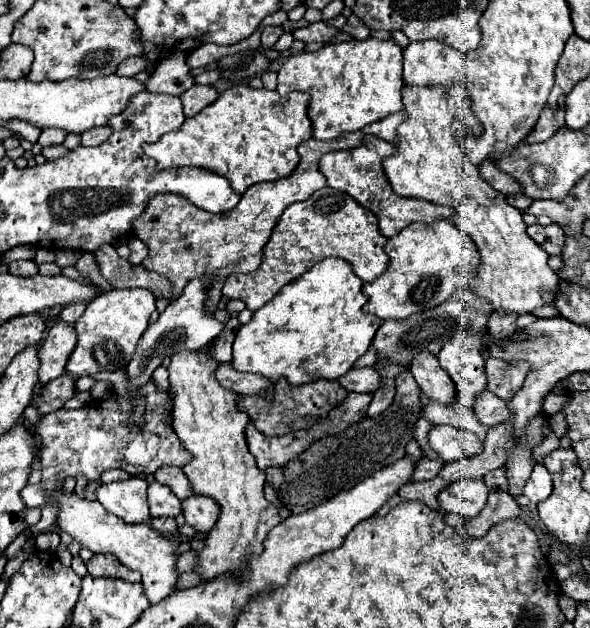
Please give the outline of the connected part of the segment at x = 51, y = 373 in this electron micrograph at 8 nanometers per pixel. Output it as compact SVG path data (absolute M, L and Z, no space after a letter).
M55 322L39 348L39 360L41 360L41 370L39 370L39 382L45 386L51 380L59 378L61 374L65 374L65 364L73 352L77 344L77 334L73 330L73 326L63 324L63 322Z

